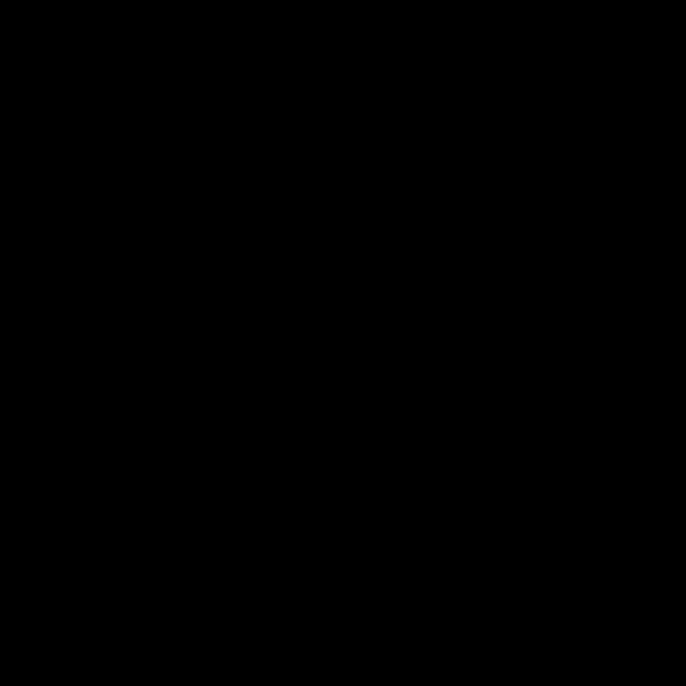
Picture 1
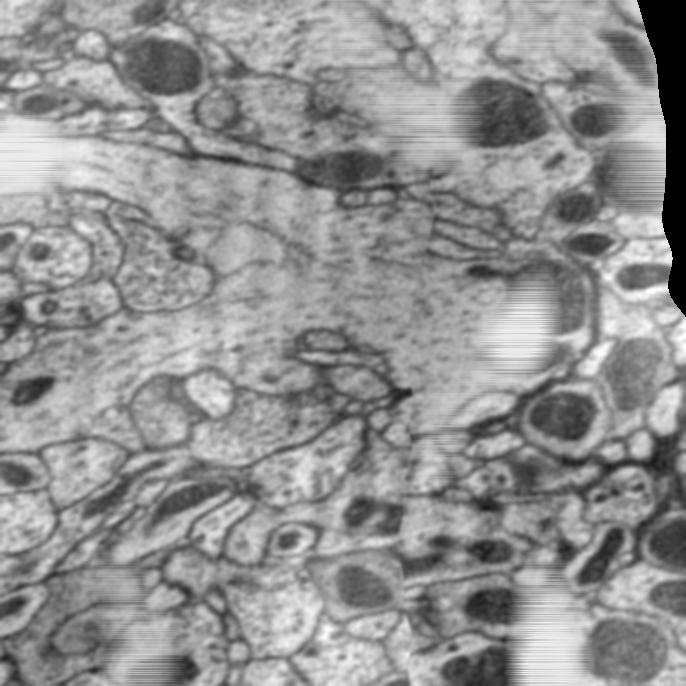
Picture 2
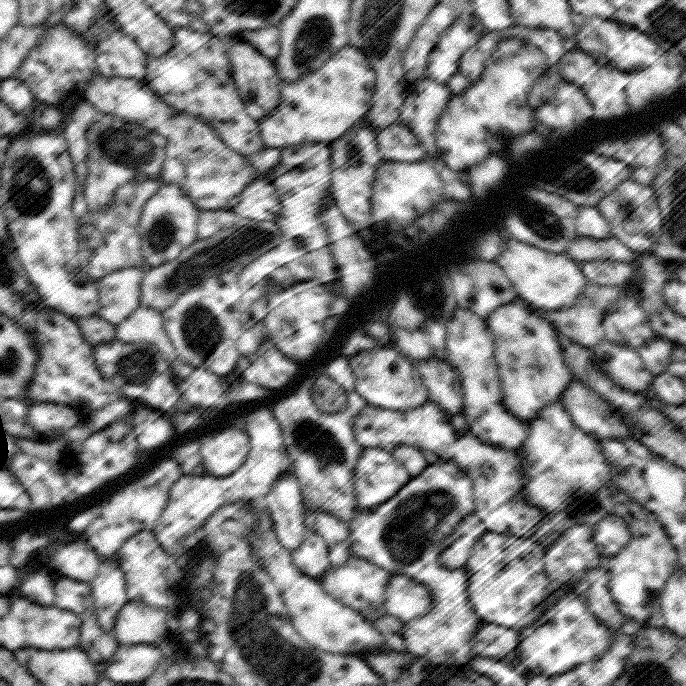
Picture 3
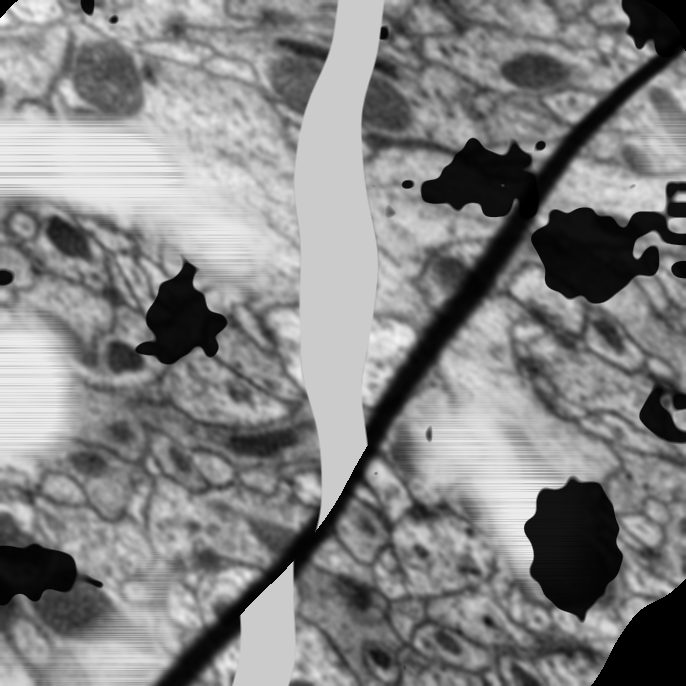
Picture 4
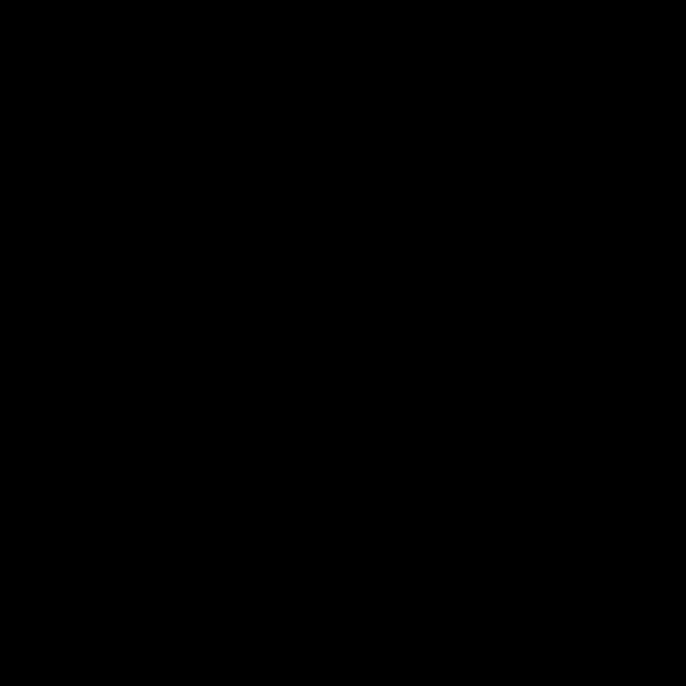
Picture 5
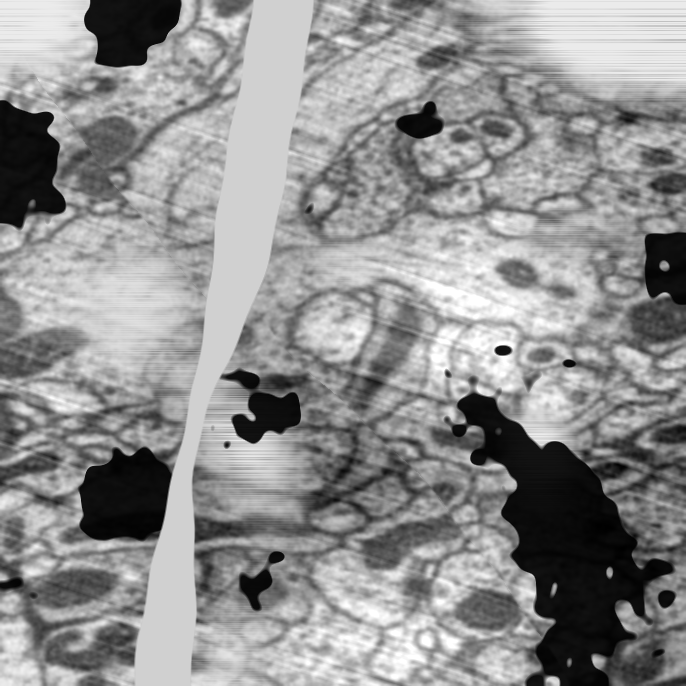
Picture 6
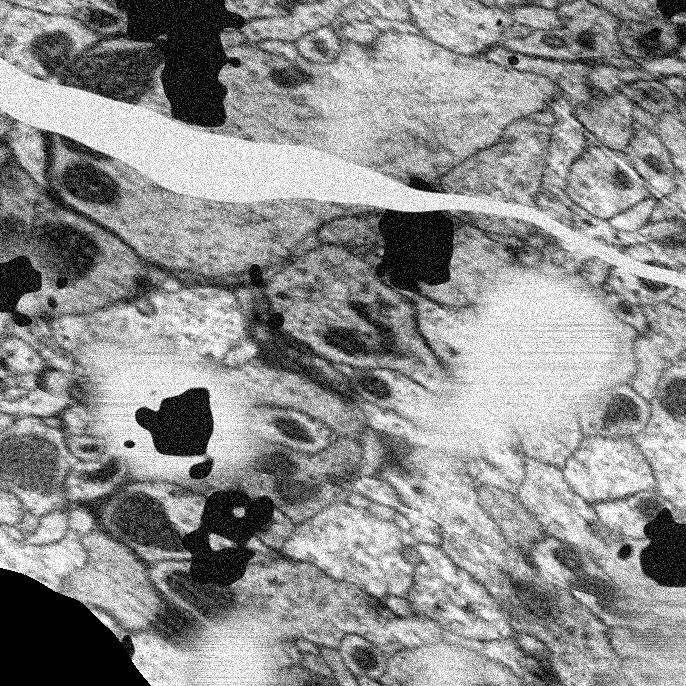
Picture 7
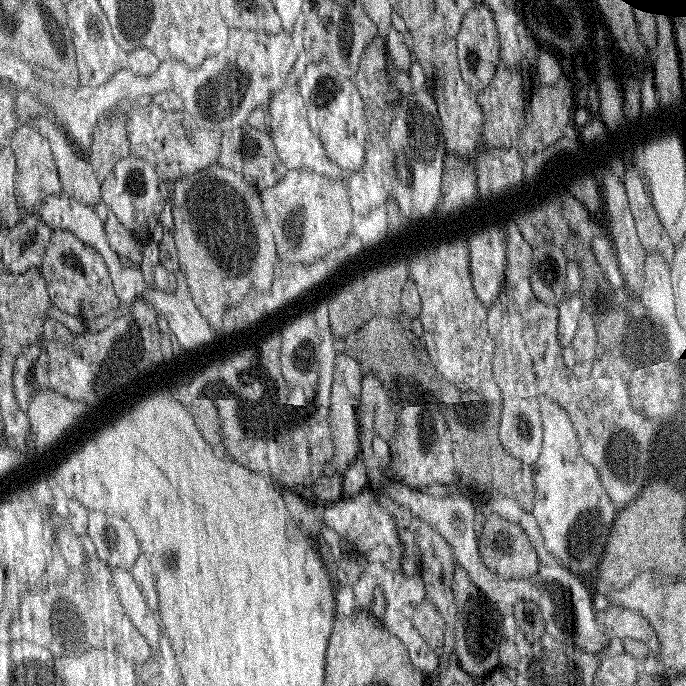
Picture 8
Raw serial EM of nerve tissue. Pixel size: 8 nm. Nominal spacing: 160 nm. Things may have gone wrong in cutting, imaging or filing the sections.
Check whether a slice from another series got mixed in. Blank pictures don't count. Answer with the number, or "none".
3

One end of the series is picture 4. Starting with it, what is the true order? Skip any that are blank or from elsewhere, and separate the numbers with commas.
4, 6, 2, 7, 8

